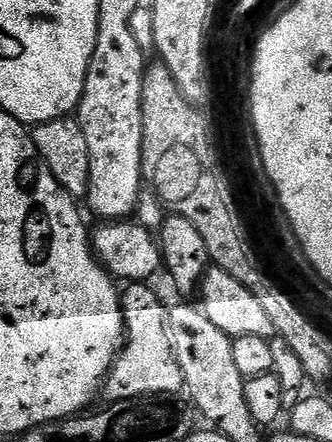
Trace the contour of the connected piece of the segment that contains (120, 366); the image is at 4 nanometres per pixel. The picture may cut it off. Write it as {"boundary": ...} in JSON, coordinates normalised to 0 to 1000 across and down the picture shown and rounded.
{"boundary":[[[431,636],[422,640],[380,640],[373,656],[364,661],[367,670],[367,722],[380,729],[380,756],[367,792],[355,799],[355,810],[346,812],[340,830],[331,833],[331,846],[313,869],[313,894],[322,894],[322,905],[331,912],[355,912],[367,903],[416,903],[425,894],[533,894],[551,882],[554,876],[554,844],[542,844],[542,826],[524,805],[518,781],[506,771],[506,753],[500,751],[500,706],[506,701],[503,688],[488,688],[488,676],[470,661],[452,652],[449,638]]]}

